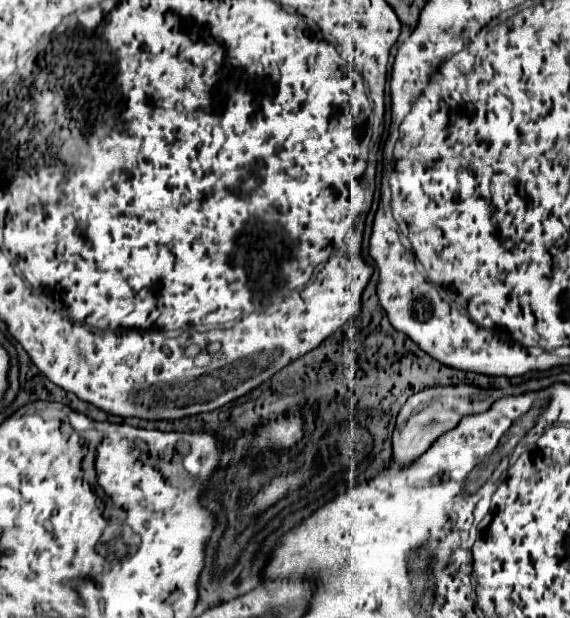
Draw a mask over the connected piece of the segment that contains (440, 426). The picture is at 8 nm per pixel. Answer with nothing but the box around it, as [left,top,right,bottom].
[393,383,521,463]

